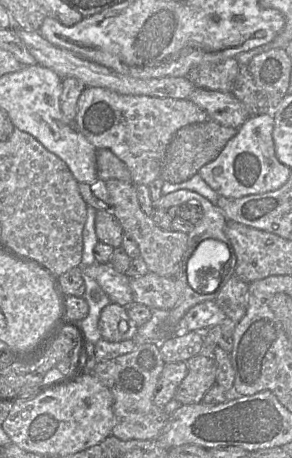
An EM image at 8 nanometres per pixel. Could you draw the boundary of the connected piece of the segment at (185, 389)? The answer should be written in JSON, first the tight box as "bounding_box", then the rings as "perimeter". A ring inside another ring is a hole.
{"bounding_box":[174,355,216,405],"perimeter":[[[196,355],[186,361],[188,373],[178,386],[174,399],[181,405],[201,403],[204,394],[216,384],[216,364],[212,358]]]}

